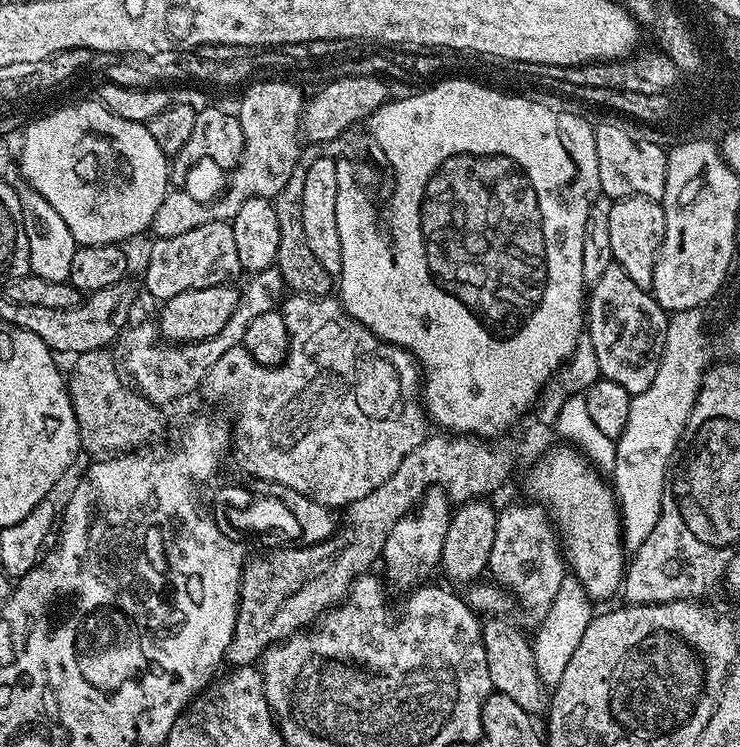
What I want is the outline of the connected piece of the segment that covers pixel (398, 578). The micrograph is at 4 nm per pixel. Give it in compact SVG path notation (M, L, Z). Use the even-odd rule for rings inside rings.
M429 488L420 500L418 507L401 518L394 530L386 538L382 553L382 565L388 571L388 580L397 584L403 590L419 585L420 580L431 568L435 569L440 563L442 542L446 538L448 523L454 508L448 498L448 493L442 488Z

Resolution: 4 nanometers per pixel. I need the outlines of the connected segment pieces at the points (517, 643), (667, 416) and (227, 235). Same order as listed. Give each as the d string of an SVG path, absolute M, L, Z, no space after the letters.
M500 616L485 619L482 624L482 642L486 646L486 666L490 670L490 682L493 689L514 698L522 710L539 717L550 703L546 685L538 674L538 666L534 666L534 654L529 637L524 637L514 625Z
M682 310L669 315L662 366L658 366L650 390L632 398L626 430L622 430L619 440L615 441L616 461L610 471L610 484L620 505L620 526L624 547L628 550L640 548L658 523L668 463L676 453L680 435L700 392L700 383L710 367L704 314L700 310Z
M215 220L214 222L206 222L206 226L194 226L192 230L186 230L184 234L178 234L172 238L166 238L165 240L156 238L151 241L152 249L148 252L148 269L144 272L144 284L142 280L142 288L149 292L150 295L156 299L156 302L163 302L174 298L174 294L182 294L186 290L202 290L206 286L218 286L219 284L226 284L235 281L236 275L241 275L242 269L238 262L238 249L234 243L234 230L232 229L231 223L226 220Z

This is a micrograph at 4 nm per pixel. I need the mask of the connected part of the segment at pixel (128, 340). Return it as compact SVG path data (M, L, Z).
M276 267L251 273L247 279L248 281L240 288L238 306L234 306L234 314L230 314L230 322L226 322L226 326L222 326L222 330L218 330L214 338L206 338L189 344L174 344L165 340L160 334L159 327L148 320L142 321L141 324L133 323L123 333L122 372L140 395L151 400L153 404L169 406L168 404L174 403L175 400L190 395L195 388L197 391L210 374L214 362L218 362L218 358L222 358L226 350L243 345L244 335L250 322L254 322L254 318L262 314L275 312L281 307L286 296L286 285Z

